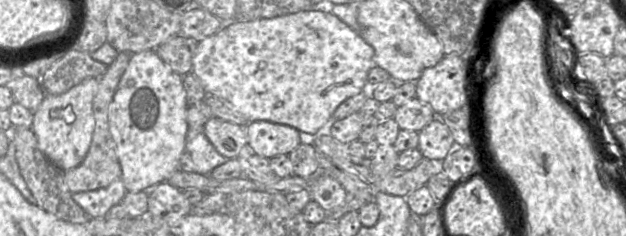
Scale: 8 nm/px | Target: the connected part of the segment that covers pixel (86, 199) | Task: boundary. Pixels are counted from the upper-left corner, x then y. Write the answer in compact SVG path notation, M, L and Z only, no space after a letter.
M120 177L107 187L72 193L72 198L90 218L95 219L106 217L109 209L121 203L126 193L126 188Z

